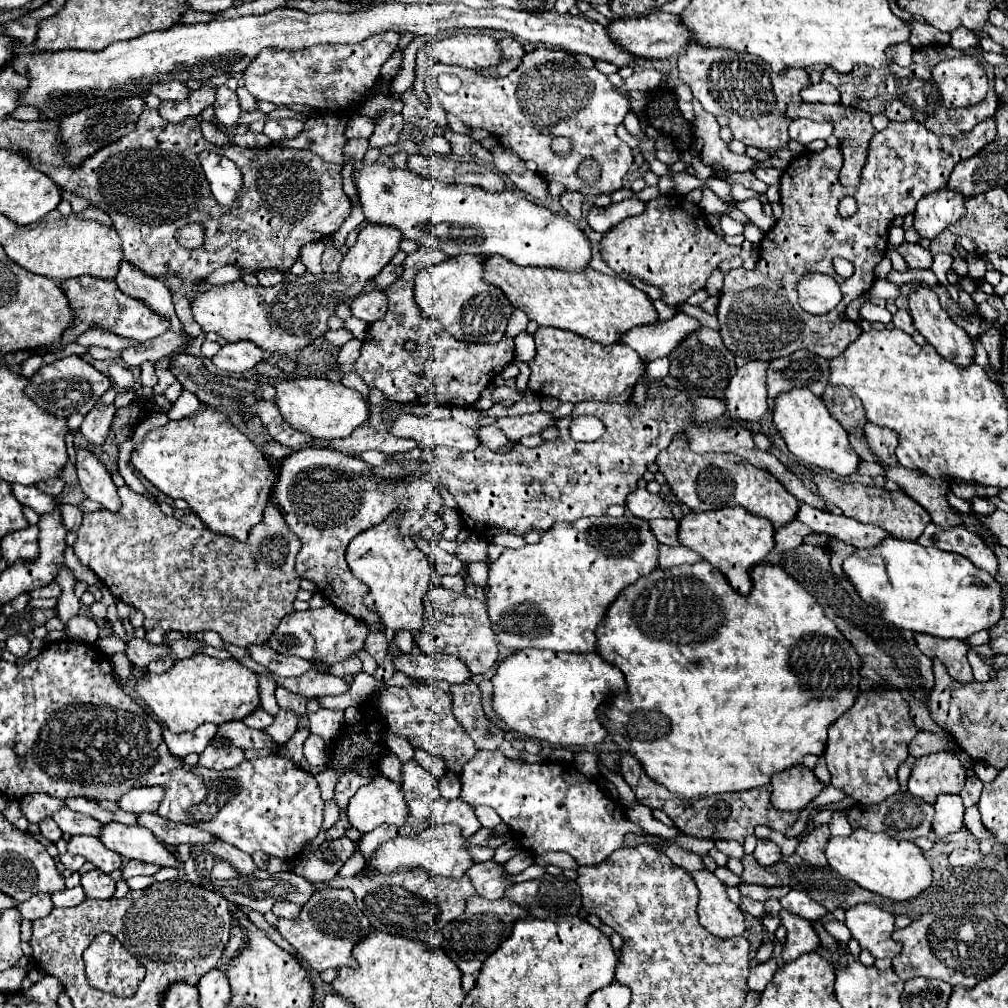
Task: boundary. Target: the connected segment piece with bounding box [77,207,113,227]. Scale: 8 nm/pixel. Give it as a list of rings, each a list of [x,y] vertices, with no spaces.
[[[91,207],[91,209],[87,209],[85,213],[79,213],[77,217],[79,217],[79,219],[99,219],[99,221],[103,221],[107,227],[113,227],[111,217],[109,217],[107,213],[103,213],[101,209],[97,209],[97,207]]]

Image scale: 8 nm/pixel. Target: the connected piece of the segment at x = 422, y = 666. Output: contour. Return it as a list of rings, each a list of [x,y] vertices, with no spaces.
[[[401,653],[395,661],[397,671],[417,679],[439,679],[447,683],[467,683],[473,675],[463,661],[451,655],[427,655],[427,653]]]

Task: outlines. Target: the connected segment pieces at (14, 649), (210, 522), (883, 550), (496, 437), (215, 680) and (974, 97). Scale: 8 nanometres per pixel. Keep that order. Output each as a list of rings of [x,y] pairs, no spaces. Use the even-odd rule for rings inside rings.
[[[13,635],[13,637],[9,637],[9,639],[5,641],[5,645],[7,645],[7,649],[9,649],[11,653],[15,653],[17,657],[27,655],[27,651],[29,651],[29,639],[23,637],[23,635]]]
[[[211,409],[149,431],[145,441],[135,445],[131,461],[161,493],[187,501],[209,529],[239,541],[247,541],[249,529],[263,519],[277,481],[275,467],[257,445],[225,415]]]
[[[887,537],[875,547],[857,549],[843,561],[843,569],[861,599],[877,605],[885,619],[901,629],[963,641],[977,631],[991,629],[1003,617],[1005,601],[995,577],[959,553]]]
[[[495,425],[481,427],[481,429],[479,429],[479,439],[481,439],[481,443],[483,443],[487,449],[491,449],[491,451],[499,451],[501,447],[507,447],[509,443],[517,443],[517,441],[507,439],[505,433],[503,433],[503,429],[499,429],[499,427],[495,427]]]
[[[197,653],[177,661],[167,673],[145,675],[137,683],[139,697],[151,707],[171,733],[195,731],[203,723],[239,721],[259,709],[259,675],[235,659],[217,659]]]
[[[975,55],[945,59],[931,73],[935,83],[939,83],[947,107],[979,103],[987,95],[987,75]]]

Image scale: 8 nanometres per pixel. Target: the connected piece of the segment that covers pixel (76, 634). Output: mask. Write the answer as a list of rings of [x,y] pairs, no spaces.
[[[77,615],[75,619],[71,619],[71,623],[67,625],[67,633],[71,639],[75,641],[83,641],[83,643],[89,643],[93,645],[99,637],[99,627],[97,623],[87,617],[87,615]]]

